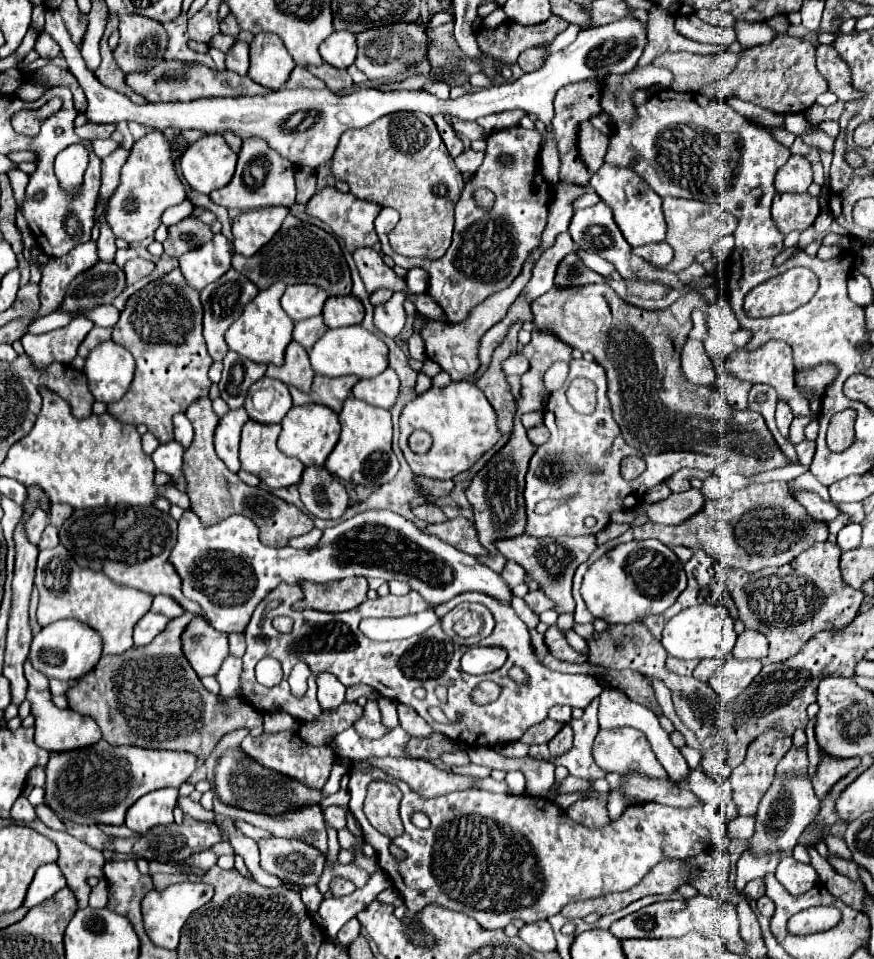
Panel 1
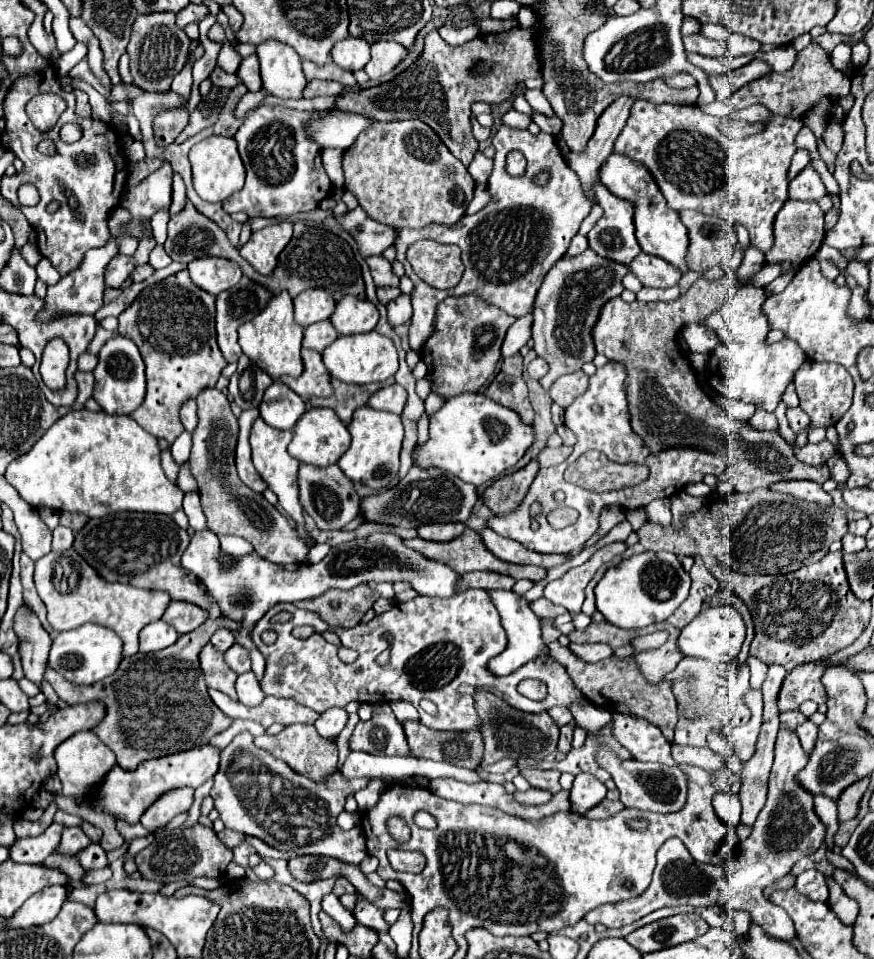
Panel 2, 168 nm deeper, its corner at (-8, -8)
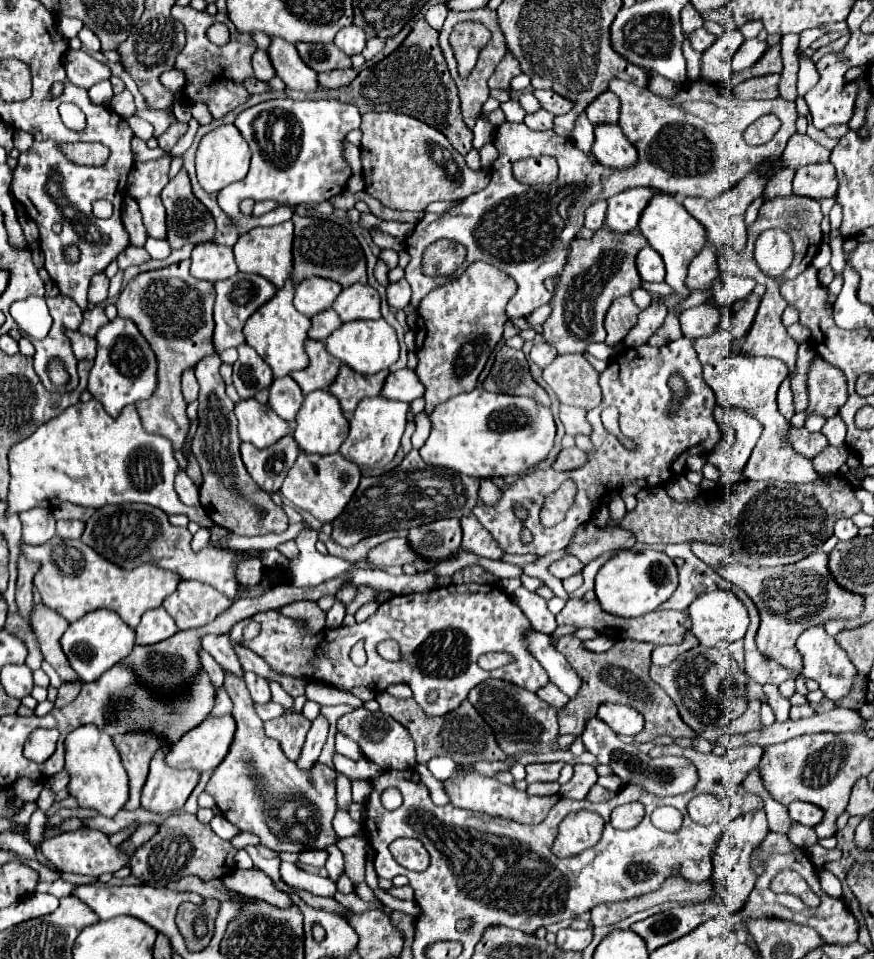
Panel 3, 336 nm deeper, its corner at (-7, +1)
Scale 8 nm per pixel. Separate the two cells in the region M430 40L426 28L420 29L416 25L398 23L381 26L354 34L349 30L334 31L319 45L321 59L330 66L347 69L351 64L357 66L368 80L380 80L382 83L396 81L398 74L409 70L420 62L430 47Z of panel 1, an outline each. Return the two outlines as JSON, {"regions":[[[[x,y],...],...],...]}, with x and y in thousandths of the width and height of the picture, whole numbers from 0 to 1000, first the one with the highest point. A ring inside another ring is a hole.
{"regions":[[[[455,24],[436,27],[407,35],[410,56],[405,68],[408,69],[421,83],[435,83],[437,87],[453,84],[455,77],[468,73],[481,65],[492,49],[492,42],[487,29],[481,30],[476,26]]],[[[399,31],[382,32],[365,47],[365,56],[378,69],[399,71],[410,56],[407,35]]]]}

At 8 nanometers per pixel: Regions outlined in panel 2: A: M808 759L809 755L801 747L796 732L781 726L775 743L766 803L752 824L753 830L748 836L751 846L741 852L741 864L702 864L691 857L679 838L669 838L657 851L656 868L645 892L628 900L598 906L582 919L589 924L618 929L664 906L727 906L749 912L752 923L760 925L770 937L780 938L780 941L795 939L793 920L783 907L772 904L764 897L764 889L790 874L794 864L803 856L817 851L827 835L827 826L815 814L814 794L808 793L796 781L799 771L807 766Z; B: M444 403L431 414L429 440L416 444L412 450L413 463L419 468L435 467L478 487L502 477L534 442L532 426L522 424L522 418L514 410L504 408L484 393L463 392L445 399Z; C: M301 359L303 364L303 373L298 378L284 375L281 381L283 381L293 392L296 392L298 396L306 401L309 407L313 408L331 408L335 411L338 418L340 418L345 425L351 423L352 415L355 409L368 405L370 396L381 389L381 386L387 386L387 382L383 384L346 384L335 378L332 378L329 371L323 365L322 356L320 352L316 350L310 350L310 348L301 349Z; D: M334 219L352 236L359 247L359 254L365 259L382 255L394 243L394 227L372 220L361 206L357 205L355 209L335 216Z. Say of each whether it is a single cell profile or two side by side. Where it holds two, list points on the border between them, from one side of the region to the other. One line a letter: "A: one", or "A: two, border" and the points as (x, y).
A: one
B: one
C: two, border (332, 378), (329, 381), (332, 388), (332, 392), (329, 395), (313, 396), (307, 402)
D: one

